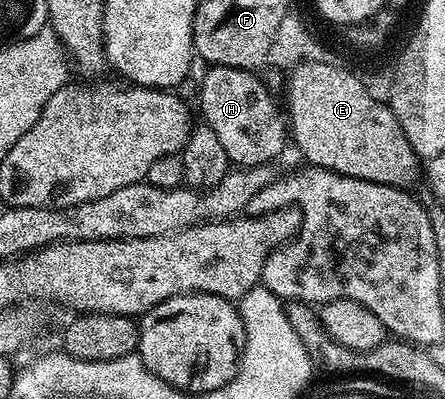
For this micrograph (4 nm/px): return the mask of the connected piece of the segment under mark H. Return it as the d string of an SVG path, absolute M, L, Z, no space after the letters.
M208 65L206 69L203 79L199 82L199 110L203 113L202 121L221 140L229 162L239 168L274 163L273 160L282 152L283 145L286 142L288 145L289 130L285 125L285 118L280 107L278 110L274 100L271 99L272 91L265 85L264 79L258 78L260 76L258 73L241 68Z

